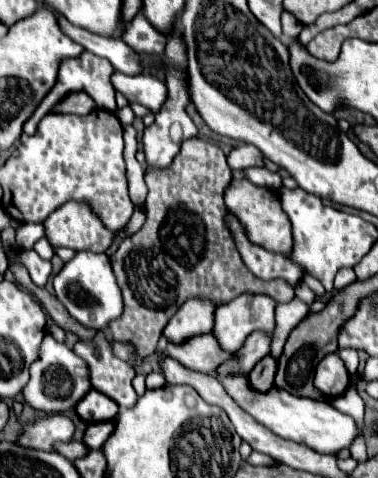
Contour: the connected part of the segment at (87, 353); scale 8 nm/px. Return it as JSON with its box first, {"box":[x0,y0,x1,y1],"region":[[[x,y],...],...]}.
{"box":[73,332,137,408],"region":[[[103,332],[97,334],[93,344],[77,342],[73,352],[77,352],[77,356],[87,362],[93,390],[109,396],[121,408],[131,408],[137,402],[137,392],[131,386],[135,368],[111,354],[109,342],[105,340]]]}

